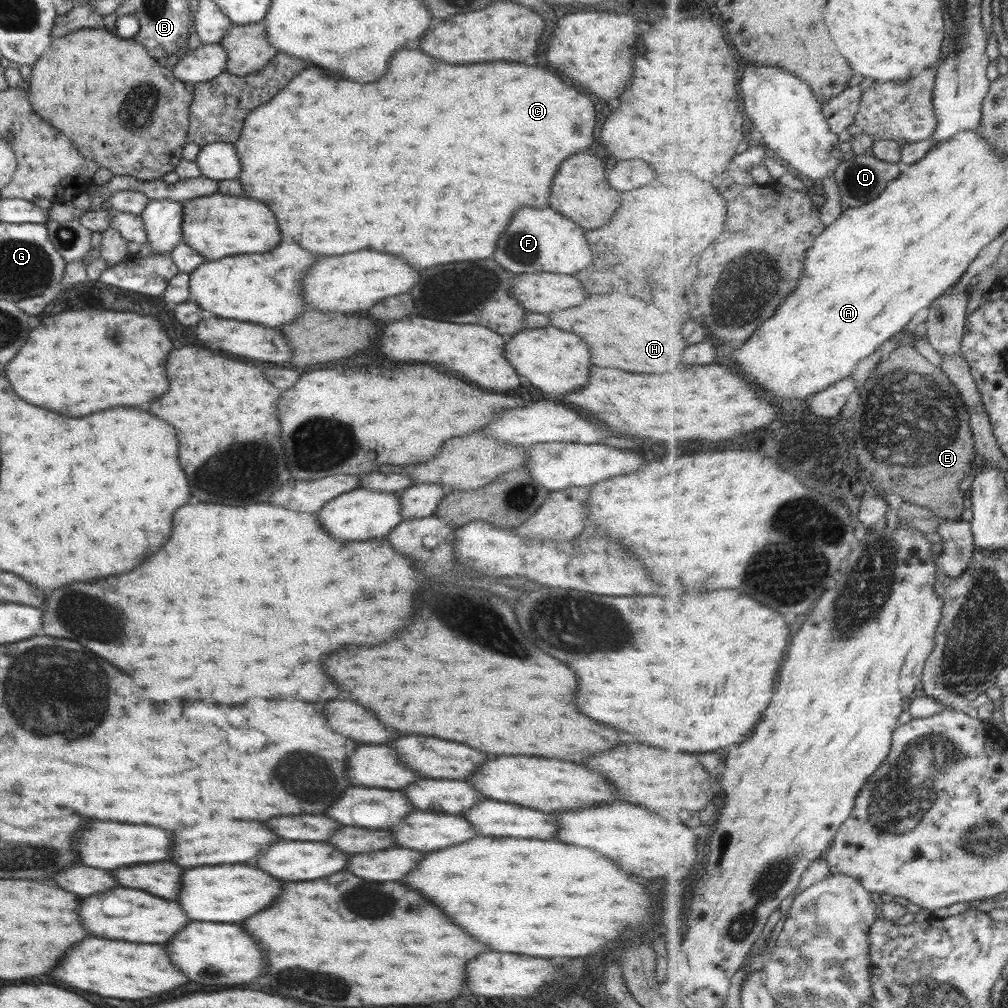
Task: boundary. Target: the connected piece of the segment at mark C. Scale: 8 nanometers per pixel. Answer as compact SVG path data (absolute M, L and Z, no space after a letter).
M497 2L475 14L471 12L463 16L451 16L443 24L427 30L423 40L419 42L419 48L425 54L419 50L395 52L387 62L385 76L377 82L355 84L347 80L331 80L317 68L303 70L283 90L278 90L269 102L256 106L244 118L239 138L232 144L241 164L241 172L236 179L241 184L243 196L263 202L279 222L279 232L283 236L289 236L297 246L301 246L307 252L315 252L319 256L337 256L337 254L369 248L369 250L399 256L413 270L423 270L453 260L481 260L491 256L491 252L495 250L495 240L503 230L503 226L507 226L511 214L519 206L531 206L531 208L547 206L551 178L559 162L563 162L563 158L571 154L577 154L581 148L587 148L593 136L595 110L587 96L565 86L557 76L545 72L543 68L509 64L509 62L521 62L525 56L533 54L533 50L539 44L537 40L541 30L543 30L541 18L533 14L529 8L523 8L513 2Z

